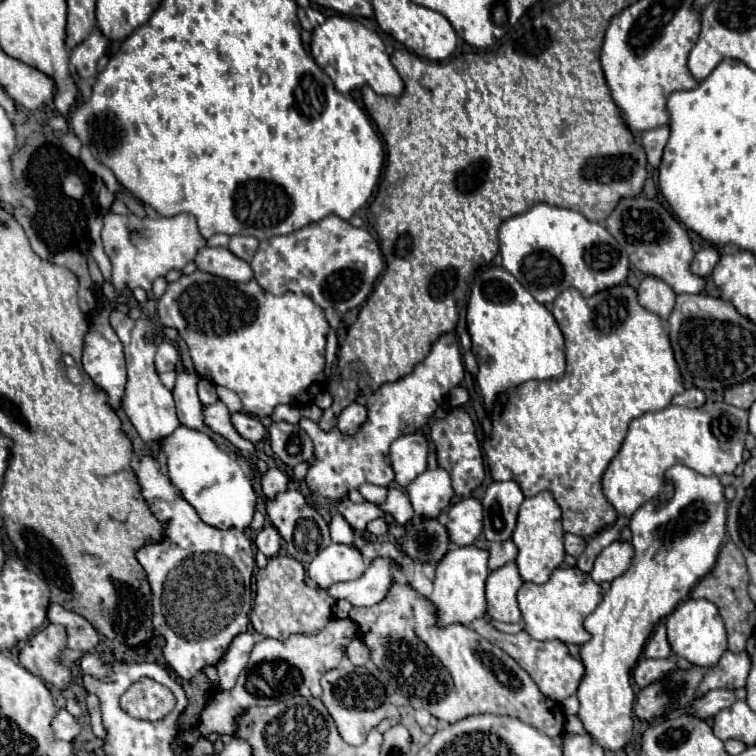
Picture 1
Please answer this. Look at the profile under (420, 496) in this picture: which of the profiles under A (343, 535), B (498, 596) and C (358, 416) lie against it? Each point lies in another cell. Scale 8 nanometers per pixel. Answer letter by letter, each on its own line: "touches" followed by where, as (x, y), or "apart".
A: apart
B: apart
C: apart

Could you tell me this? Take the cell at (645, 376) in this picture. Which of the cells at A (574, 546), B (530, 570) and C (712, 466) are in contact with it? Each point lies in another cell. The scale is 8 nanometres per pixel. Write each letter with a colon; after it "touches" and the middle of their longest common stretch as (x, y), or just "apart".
A: touches (576, 534)
B: touches (556, 504)
C: touches (618, 451)

